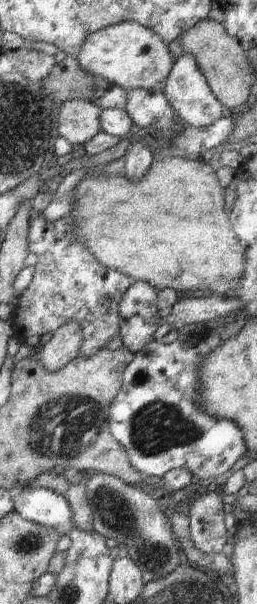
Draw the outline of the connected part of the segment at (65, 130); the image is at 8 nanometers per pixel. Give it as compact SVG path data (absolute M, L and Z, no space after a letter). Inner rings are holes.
M72 99L61 104L54 129L69 144L83 145L100 132L102 109L89 100Z

